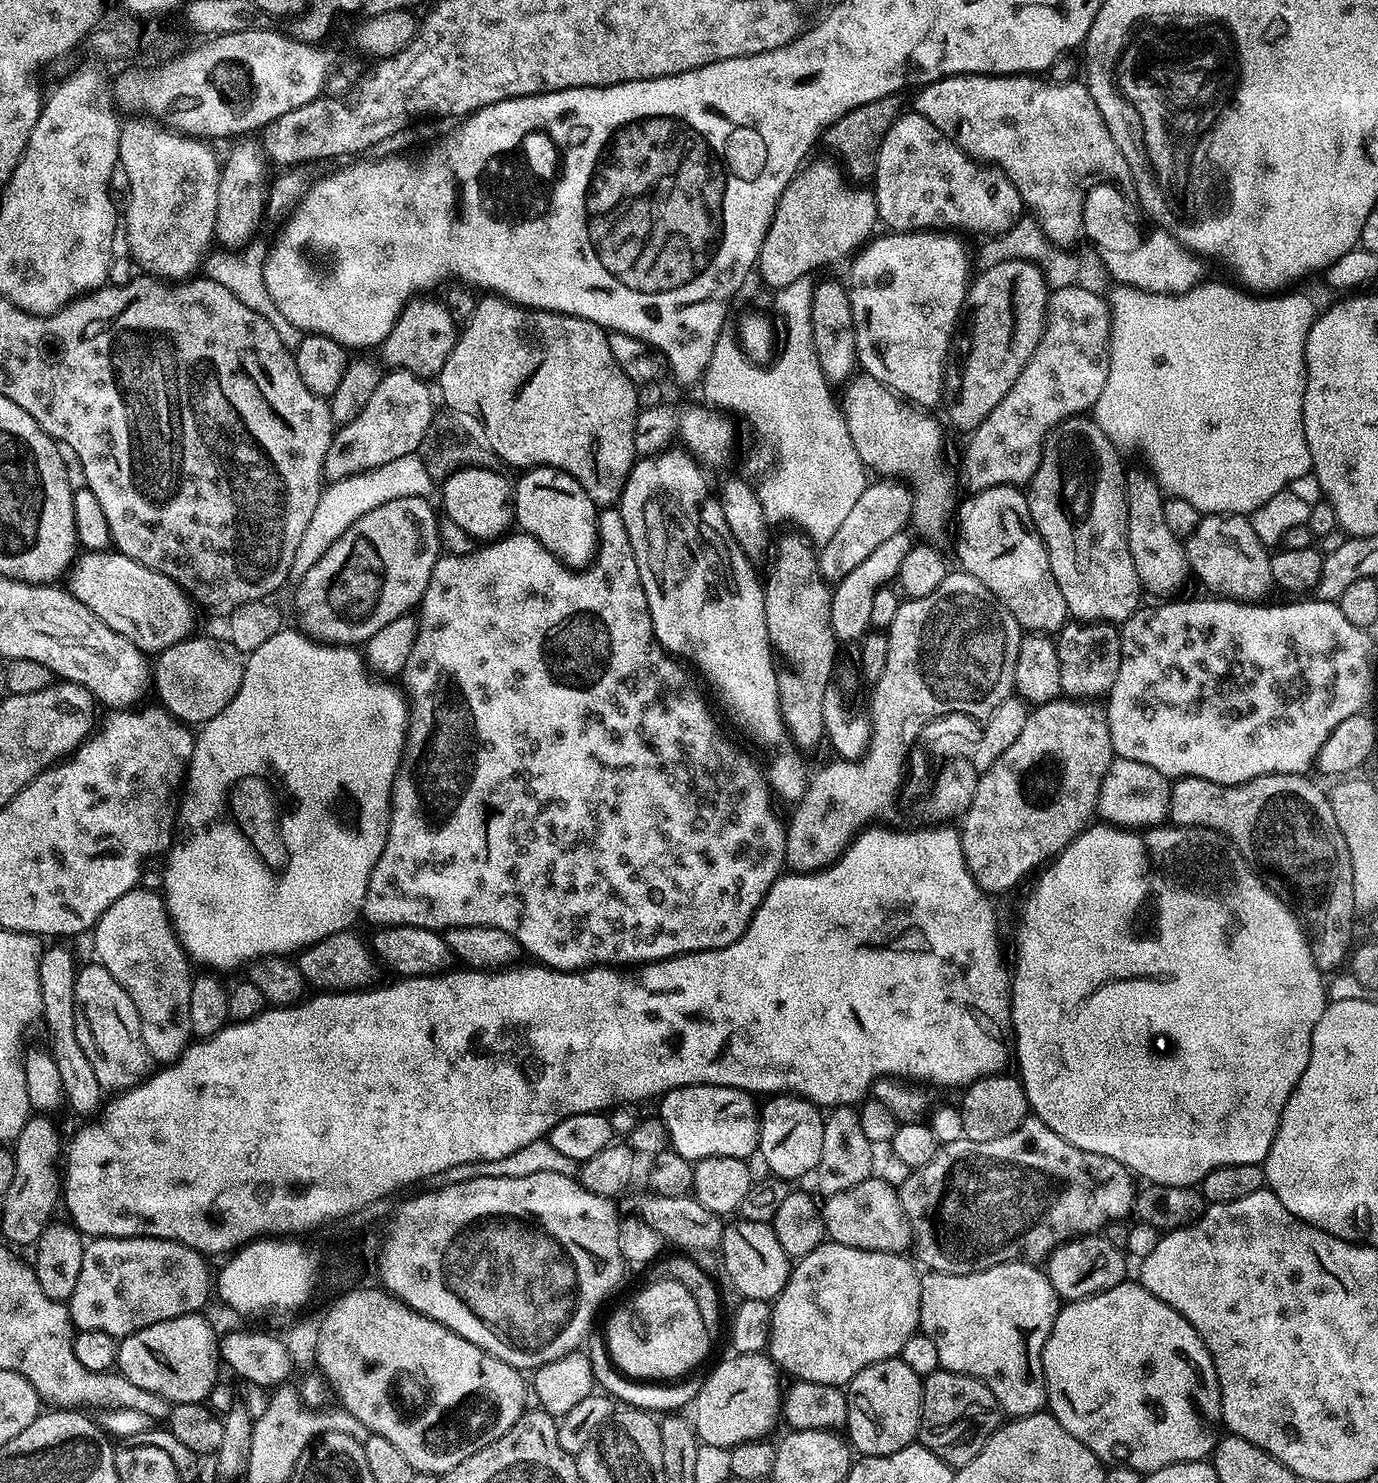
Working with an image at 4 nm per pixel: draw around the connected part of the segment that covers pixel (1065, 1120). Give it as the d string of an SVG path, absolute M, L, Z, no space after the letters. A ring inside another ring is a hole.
M1096 822L1077 834L1043 869L1043 872L1044 874L1036 882L1036 889L1029 894L1028 901L1024 904L1024 910L1020 918L1020 934L1016 938L1016 972L1014 968L1010 976L1012 982L1014 1064L1020 1067L1018 1075L1020 1083L1026 1090L1031 1115L1037 1116L1042 1122L1046 1122L1046 1126L1050 1126L1050 1130L1054 1130L1054 1134L1066 1138L1066 1142L1078 1146L1078 1150L1090 1150L1094 1154L1114 1158L1118 1162L1122 1162L1122 1166L1129 1168L1141 1181L1150 1184L1190 1188L1199 1185L1200 1181L1206 1178L1206 1174L1210 1174L1210 1170L1218 1170L1222 1166L1263 1165L1265 1158L1270 1154L1270 1146L1278 1134L1278 1122L1282 1118L1282 1110L1286 1106L1294 1086L1298 1086L1298 1078L1302 1078L1302 1070L1306 1070L1306 1062L1310 1062L1312 1031L1314 1026L1318 1026L1318 1018L1322 1018L1326 1007L1326 999L1324 1000L1325 977L1316 967L1312 957L1311 943L1296 913L1262 883L1260 877L1252 871L1252 867L1242 858L1239 850L1226 837L1215 832L1213 828L1153 826L1140 831L1117 828L1107 822Z

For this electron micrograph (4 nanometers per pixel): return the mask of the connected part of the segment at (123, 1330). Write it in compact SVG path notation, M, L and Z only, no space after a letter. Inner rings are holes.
M98 1236L89 1239L84 1246L78 1282L74 1282L74 1294L66 1301L68 1314L79 1331L102 1330L102 1334L117 1338L170 1318L191 1316L199 1313L203 1309L200 1307L208 1300L204 1293L210 1288L207 1262L201 1253L195 1252L190 1246L179 1244L177 1240L164 1241L157 1236Z

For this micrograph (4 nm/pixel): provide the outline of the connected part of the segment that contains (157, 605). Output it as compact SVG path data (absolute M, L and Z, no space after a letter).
M85 551L71 565L67 580L67 591L82 606L111 622L117 632L123 632L145 654L159 654L193 635L194 604L188 593L161 572L150 570L120 552Z

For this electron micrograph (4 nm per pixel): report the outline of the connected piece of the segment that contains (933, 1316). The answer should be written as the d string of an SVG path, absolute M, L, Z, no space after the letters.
M999 1264L990 1266L981 1272L970 1274L946 1274L945 1272L925 1271L920 1277L920 1326L919 1331L924 1332L938 1346L938 1362L945 1372L961 1372L980 1380L988 1387L990 1394L1000 1403L1000 1411L1005 1417L1032 1416L1035 1412L1045 1407L1048 1391L1044 1385L1044 1367L1042 1366L1042 1350L1046 1346L1046 1338L1050 1338L1050 1330L1056 1321L1056 1315L1060 1312L1062 1301L1057 1296L1054 1286L1048 1281L1047 1271L1041 1270L1035 1264Z

